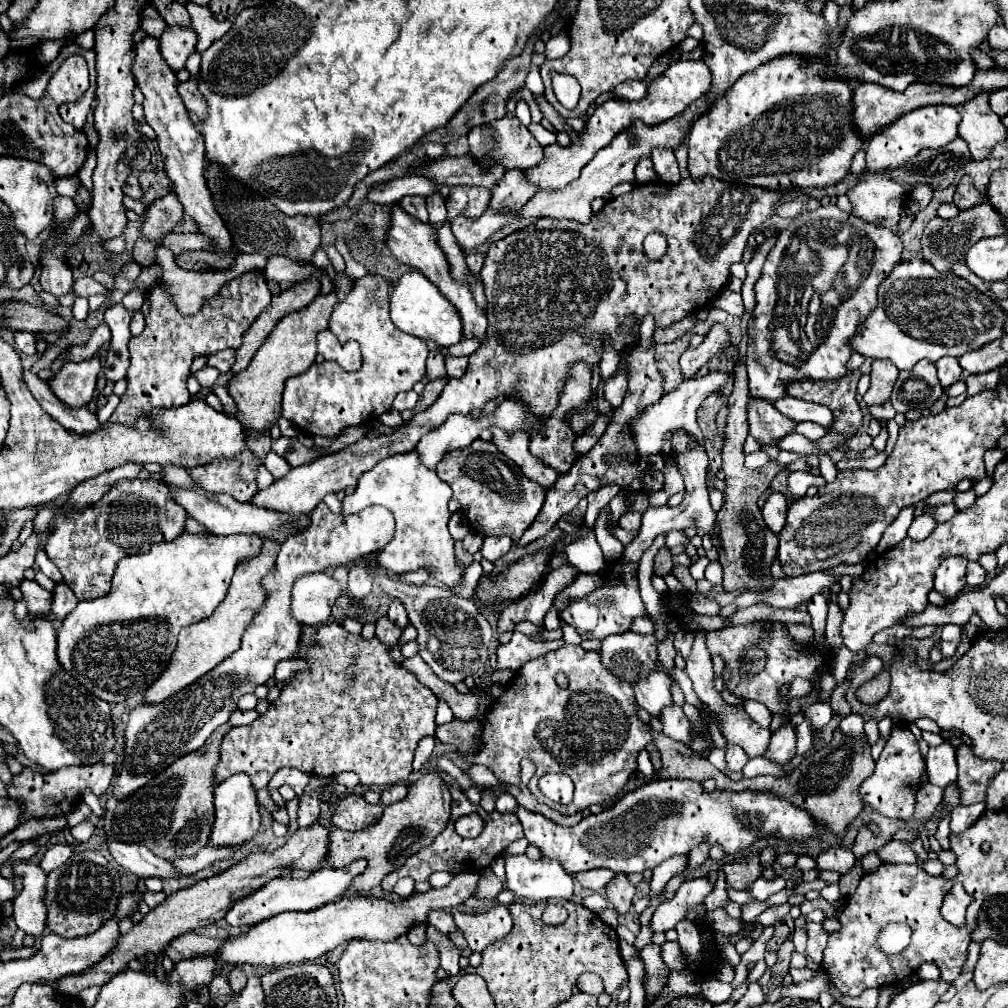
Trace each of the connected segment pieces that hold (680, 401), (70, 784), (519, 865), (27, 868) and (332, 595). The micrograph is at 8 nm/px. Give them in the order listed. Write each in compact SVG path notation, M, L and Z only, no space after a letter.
M708 373L706 377L702 379L684 379L674 391L670 393L664 393L664 397L646 407L638 417L634 417L630 423L628 423L628 429L632 431L632 437L634 437L634 443L636 443L636 449L638 449L638 455L640 457L650 457L650 455L660 455L662 453L662 445L664 445L664 435L668 431L676 431L676 427L684 427L688 433L694 433L698 442L704 447L703 433L696 423L696 411L698 407L702 405L702 401L712 393L712 391L720 391L724 381L732 377L732 373Z
M82 765L82 767L64 767L52 773L38 773L30 767L24 767L18 775L12 775L12 783L6 787L8 795L14 799L20 799L26 805L24 821L28 819L44 819L44 817L56 817L66 815L78 807L80 795L86 787L90 787L98 797L108 789L114 777L114 765Z
M510 855L506 859L506 889L516 897L534 901L572 899L572 875L560 863L538 859L530 861L526 855Z
M20 861L14 865L14 873L22 877L24 889L12 901L12 919L18 929L30 935L42 935L46 923L46 907L44 907L44 879L46 873L40 871L38 865Z
M326 573L304 575L292 589L292 615L304 625L326 623L334 601L342 595L340 583Z

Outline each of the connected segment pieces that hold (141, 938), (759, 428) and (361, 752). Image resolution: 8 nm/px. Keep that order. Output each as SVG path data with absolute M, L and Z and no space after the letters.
M314 823L310 829L304 829L304 831L298 829L294 835L290 835L290 839L286 841L284 847L278 847L276 851L270 851L270 853L250 853L240 863L226 869L224 873L218 873L210 879L198 881L192 887L178 889L176 893L168 895L156 909L152 909L148 915L144 915L144 919L140 923L136 923L130 933L122 935L120 943L116 945L116 951L112 951L112 955L108 955L108 959L104 959L104 963L98 963L98 967L94 967L92 971L86 971L84 975L70 975L68 979L60 979L58 991L66 993L70 997L76 997L84 987L106 985L114 975L122 973L132 959L138 959L146 953L162 953L166 949L166 945L170 945L176 937L224 919L228 909L238 899L264 887L274 877L282 877L288 869L316 871L316 869L324 867L326 857L328 857L330 831L332 829L326 829L320 823Z
M750 397L748 425L750 425L750 435L756 437L756 441L764 447L764 445L774 445L776 439L782 439L784 435L792 433L796 421L780 415L770 401Z
M326 623L318 629L314 645L306 653L310 663L308 673L298 673L288 681L280 697L270 709L246 727L232 727L220 747L220 763L216 767L216 783L226 775L244 771L252 777L256 789L266 787L272 775L282 767L296 767L308 775L334 777L342 771L354 771L362 785L394 785L412 773L412 759L418 741L434 735L436 695L424 687L414 673L392 663L388 647L376 637L362 639L350 635L340 623Z

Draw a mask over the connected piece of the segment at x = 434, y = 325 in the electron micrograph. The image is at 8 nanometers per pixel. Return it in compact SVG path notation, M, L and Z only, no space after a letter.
M420 271L406 273L390 293L390 319L398 329L420 337L422 341L434 341L440 347L454 345L462 339L462 319L456 313L456 307L444 299L440 289L432 285Z

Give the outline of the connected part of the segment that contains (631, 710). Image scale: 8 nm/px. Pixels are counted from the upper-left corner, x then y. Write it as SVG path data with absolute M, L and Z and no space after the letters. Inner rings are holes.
M564 645L528 661L516 671L506 691L488 711L482 747L468 761L486 765L502 783L518 785L520 761L530 759L536 765L536 773L528 781L530 793L540 803L564 815L574 815L592 803L612 799L636 771L636 757L650 741L652 727L638 717L632 685L604 671L596 651L584 651L580 645ZM557 673L568 677L566 689L558 687ZM544 773L566 773L572 779L572 803L558 805L540 793L538 779Z

